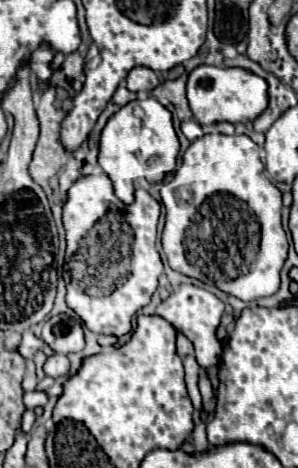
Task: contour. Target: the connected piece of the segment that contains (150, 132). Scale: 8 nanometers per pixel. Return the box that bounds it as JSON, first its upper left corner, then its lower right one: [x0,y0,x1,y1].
[99,98,179,204]

